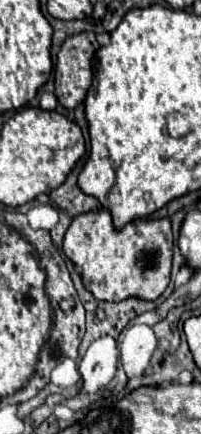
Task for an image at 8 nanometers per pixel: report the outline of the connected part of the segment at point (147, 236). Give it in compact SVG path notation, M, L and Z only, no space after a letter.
M108 210L80 214L64 234L62 250L80 268L84 288L102 302L122 302L128 298L158 300L170 284L172 268L172 230L166 218L134 220L116 232Z

